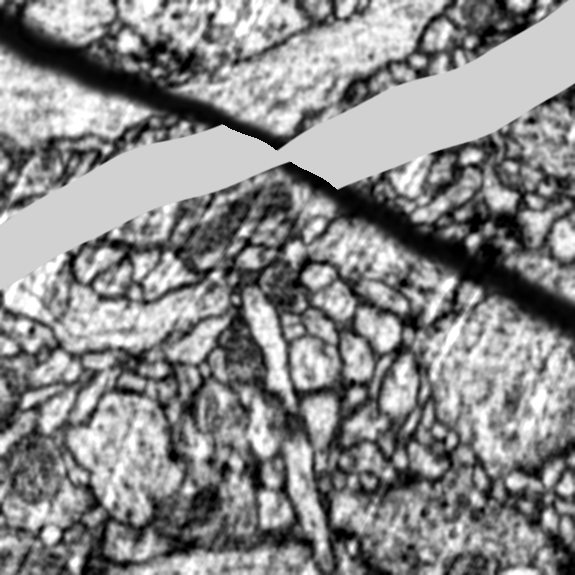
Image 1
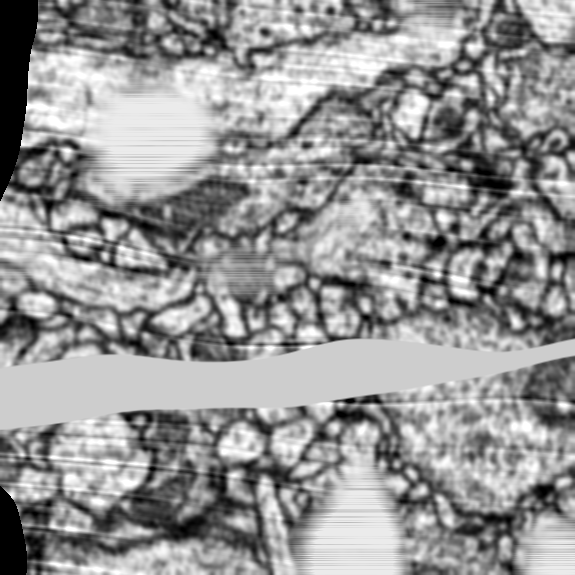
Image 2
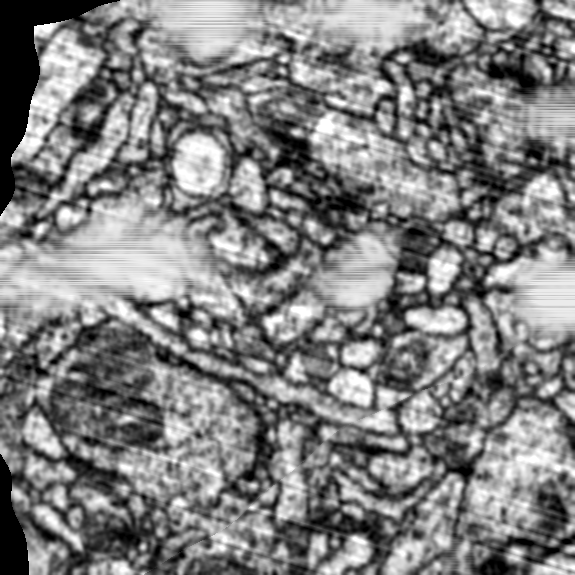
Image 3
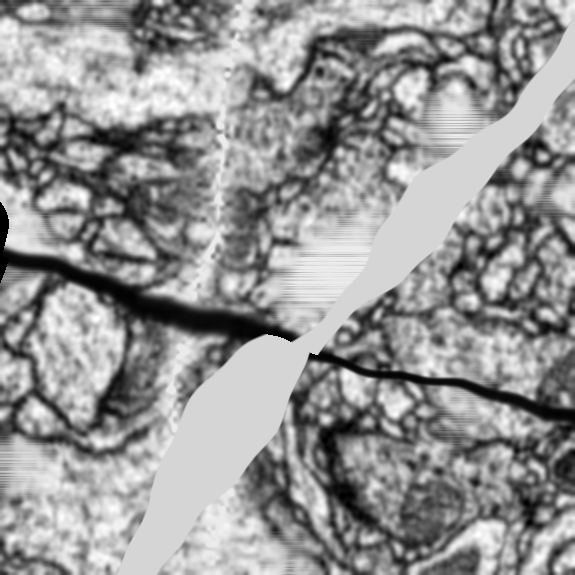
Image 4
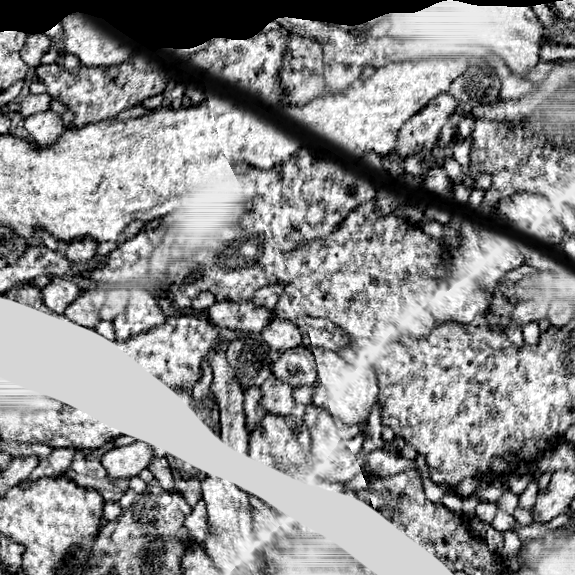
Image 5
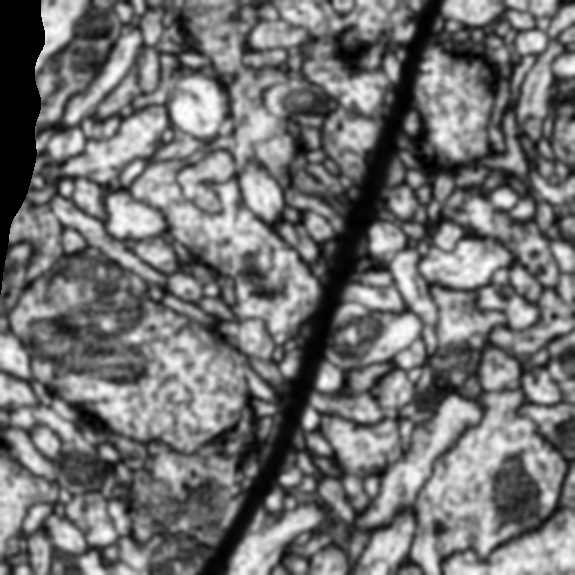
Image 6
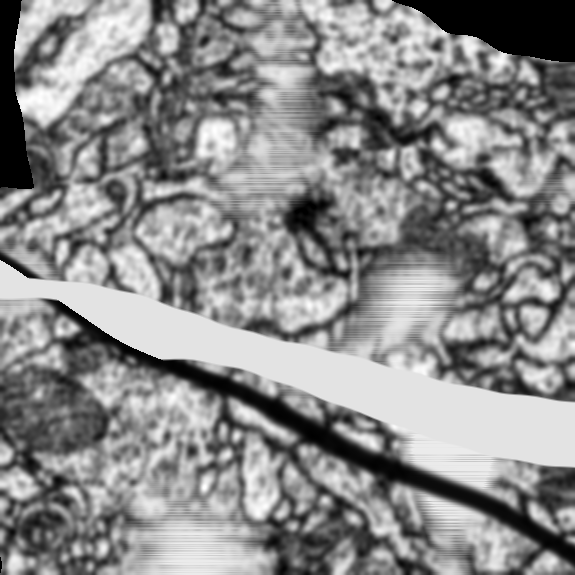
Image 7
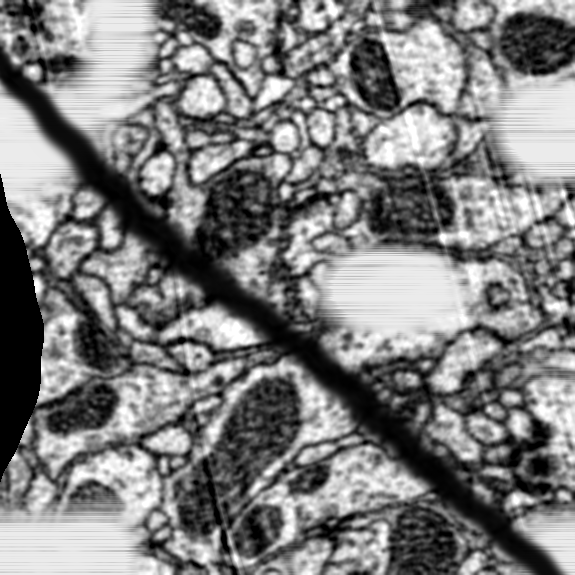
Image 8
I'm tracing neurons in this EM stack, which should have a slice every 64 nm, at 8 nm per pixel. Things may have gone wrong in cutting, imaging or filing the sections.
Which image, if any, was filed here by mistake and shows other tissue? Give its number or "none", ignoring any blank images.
8

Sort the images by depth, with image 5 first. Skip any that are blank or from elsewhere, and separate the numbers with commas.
5, 1, 2, 4, 7, 3, 6

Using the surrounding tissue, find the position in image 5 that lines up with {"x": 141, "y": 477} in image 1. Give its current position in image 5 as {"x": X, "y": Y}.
{"x": 74, "y": 555}

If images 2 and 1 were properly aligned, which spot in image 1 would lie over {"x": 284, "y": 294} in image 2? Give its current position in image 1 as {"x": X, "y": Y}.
{"x": 322, "y": 296}

